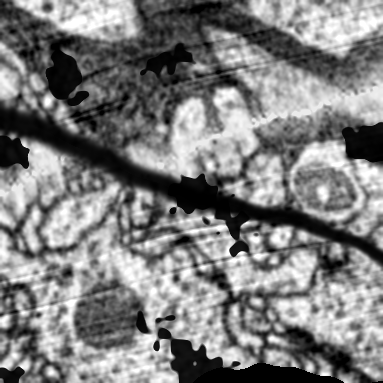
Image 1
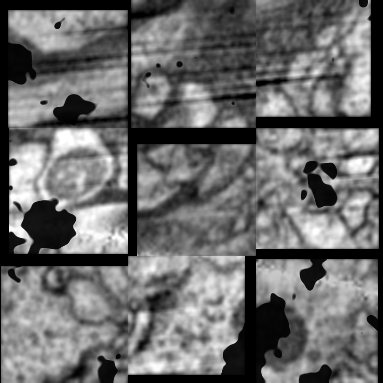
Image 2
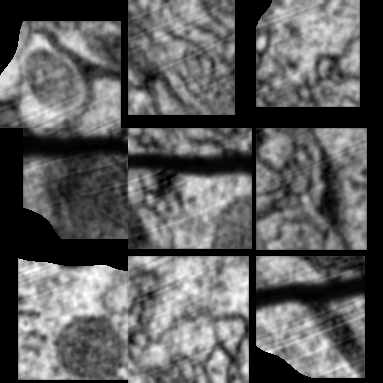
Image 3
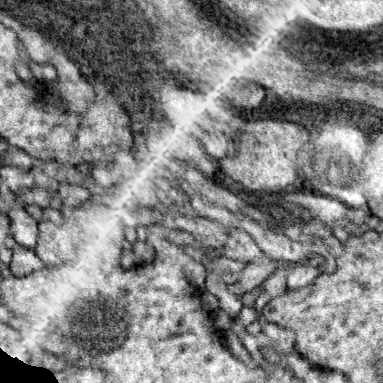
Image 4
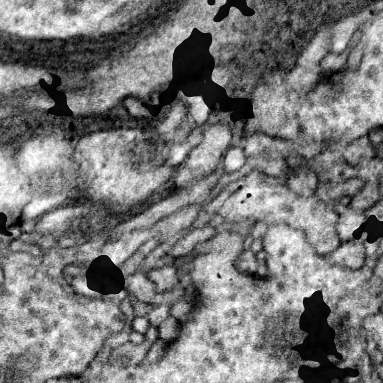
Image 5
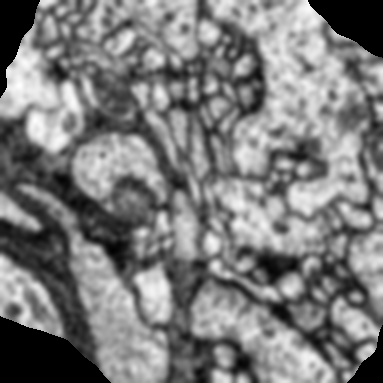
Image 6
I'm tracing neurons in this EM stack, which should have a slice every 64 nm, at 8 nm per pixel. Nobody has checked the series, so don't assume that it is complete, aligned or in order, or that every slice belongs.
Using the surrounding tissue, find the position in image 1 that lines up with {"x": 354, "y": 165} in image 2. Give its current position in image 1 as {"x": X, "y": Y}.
{"x": 37, "y": 148}

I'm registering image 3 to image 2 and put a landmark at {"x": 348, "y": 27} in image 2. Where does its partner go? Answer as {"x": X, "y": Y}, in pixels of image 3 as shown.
{"x": 166, "y": 233}

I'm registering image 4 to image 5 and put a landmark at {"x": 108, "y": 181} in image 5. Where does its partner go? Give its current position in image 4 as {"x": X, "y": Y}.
{"x": 281, "y": 172}

